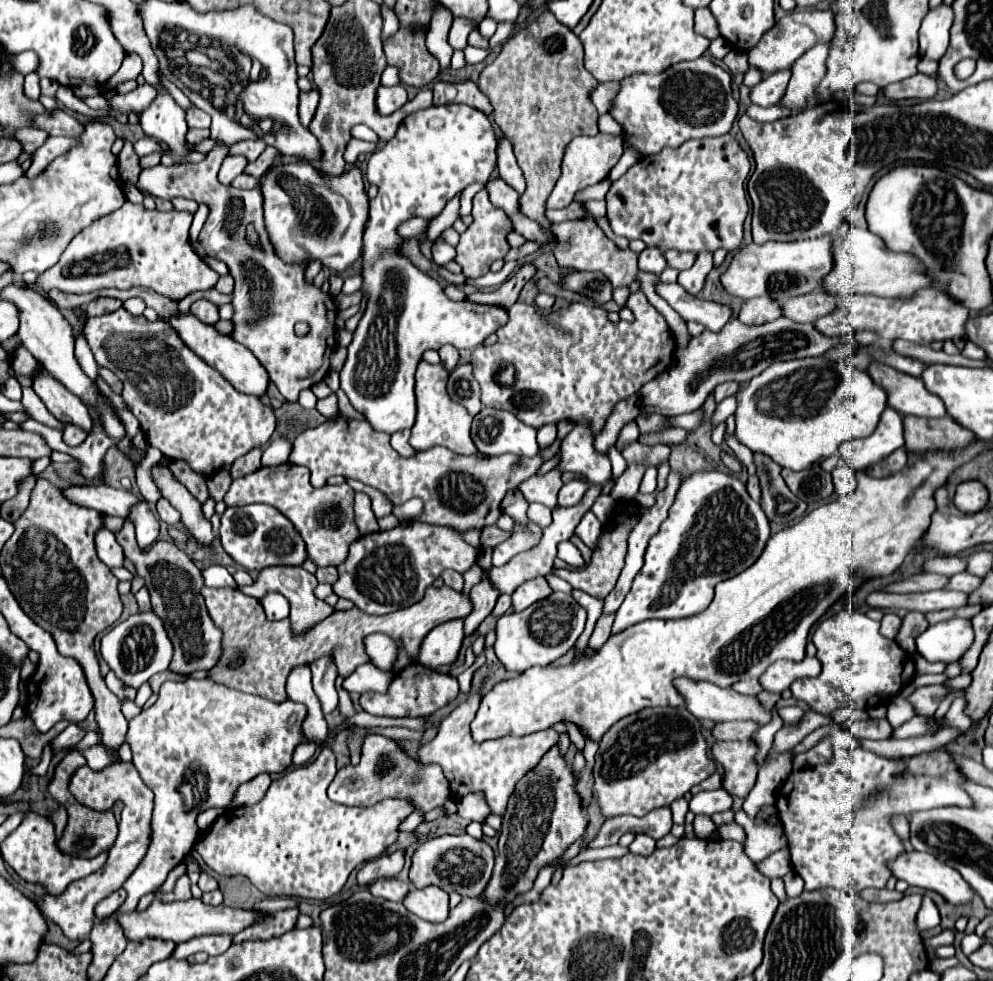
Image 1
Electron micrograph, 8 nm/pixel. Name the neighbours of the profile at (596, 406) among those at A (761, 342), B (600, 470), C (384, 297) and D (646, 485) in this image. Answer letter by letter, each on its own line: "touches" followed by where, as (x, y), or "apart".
A: touches (636, 393)
B: touches (587, 426)
C: touches (505, 324)
D: apart

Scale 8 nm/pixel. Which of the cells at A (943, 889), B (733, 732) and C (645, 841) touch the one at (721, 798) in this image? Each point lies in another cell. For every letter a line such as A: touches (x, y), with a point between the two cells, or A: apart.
A: apart
B: apart
C: apart

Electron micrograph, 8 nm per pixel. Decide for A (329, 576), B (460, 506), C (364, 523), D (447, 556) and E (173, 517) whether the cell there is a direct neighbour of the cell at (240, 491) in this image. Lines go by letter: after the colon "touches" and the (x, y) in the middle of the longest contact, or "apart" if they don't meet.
A: touches (328, 565)
B: touches (310, 473)
C: touches (353, 515)
D: touches (348, 549)
E: apart

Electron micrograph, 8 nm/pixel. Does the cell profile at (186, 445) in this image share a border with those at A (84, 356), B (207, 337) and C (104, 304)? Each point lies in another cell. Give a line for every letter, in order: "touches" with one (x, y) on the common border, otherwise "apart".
A: touches (90, 347)
B: touches (210, 365)
C: touches (106, 313)

